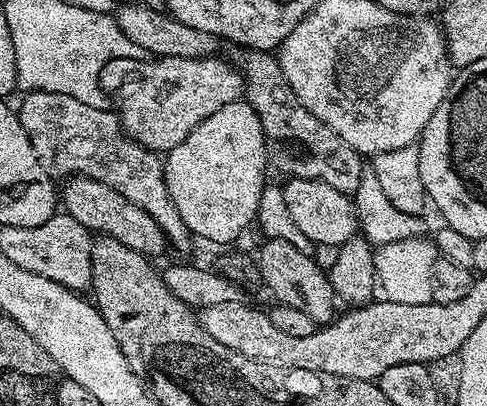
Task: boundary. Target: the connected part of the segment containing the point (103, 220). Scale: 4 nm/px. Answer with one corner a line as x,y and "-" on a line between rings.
75,175
64,180
65,188
62,186
59,191
59,203
64,214
75,217
79,225
83,225
91,233
115,237
115,241
123,241
127,249
135,249
135,253
146,257
161,255
167,248
167,240
163,229
139,205
127,201
123,193
115,193
111,185
103,185
103,181
95,181
86,175

